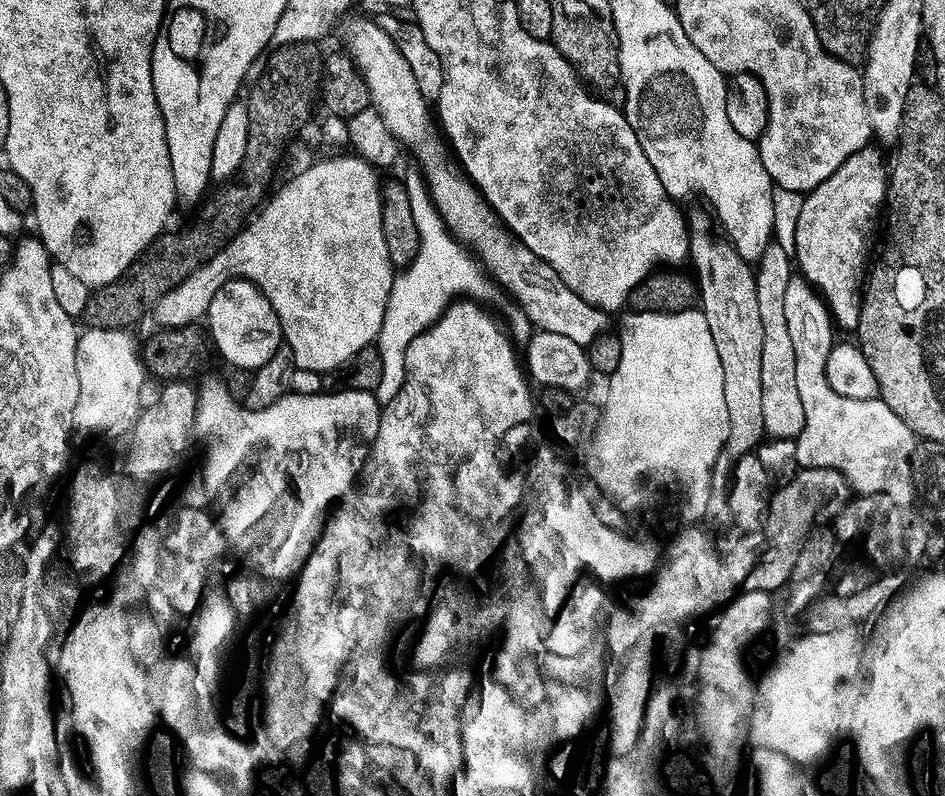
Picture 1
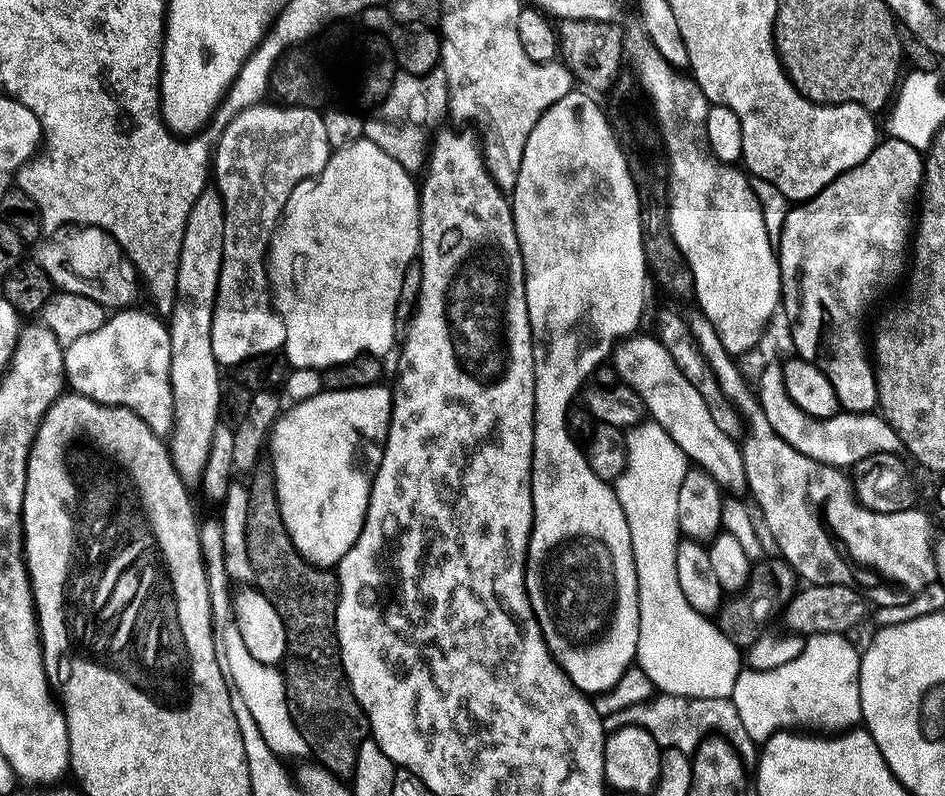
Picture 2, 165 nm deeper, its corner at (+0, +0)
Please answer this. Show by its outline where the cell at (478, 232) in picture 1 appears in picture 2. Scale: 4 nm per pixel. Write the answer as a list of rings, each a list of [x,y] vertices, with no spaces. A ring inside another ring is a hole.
[[[638,334],[627,338],[627,340],[618,344],[613,352],[612,365],[617,370],[619,379],[640,395],[645,411],[649,414],[653,423],[662,426],[673,438],[674,442],[678,444],[679,449],[686,454],[689,461],[710,474],[718,482],[721,491],[729,492],[734,496],[739,495],[740,493],[738,492],[740,491],[743,493],[747,489],[747,480],[745,478],[744,456],[741,447],[733,437],[726,435],[719,426],[716,426],[702,394],[684,376],[684,372],[680,370],[676,360],[672,358],[672,354],[663,346],[661,341],[653,335],[651,337],[644,335]]]

